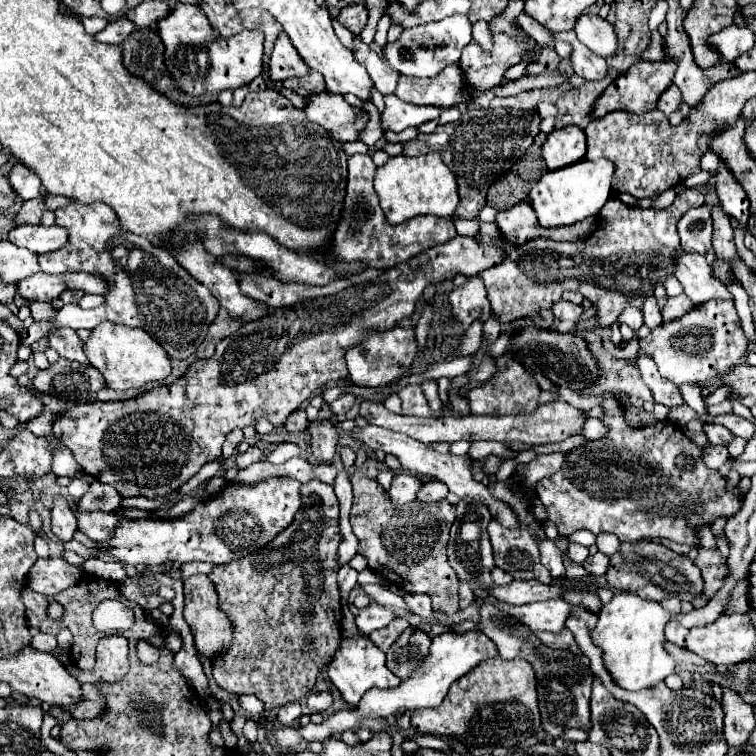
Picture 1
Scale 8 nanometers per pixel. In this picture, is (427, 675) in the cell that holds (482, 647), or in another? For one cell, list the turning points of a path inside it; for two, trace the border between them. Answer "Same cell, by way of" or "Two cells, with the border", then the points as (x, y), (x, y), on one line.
Same cell, by way of (481, 655)

